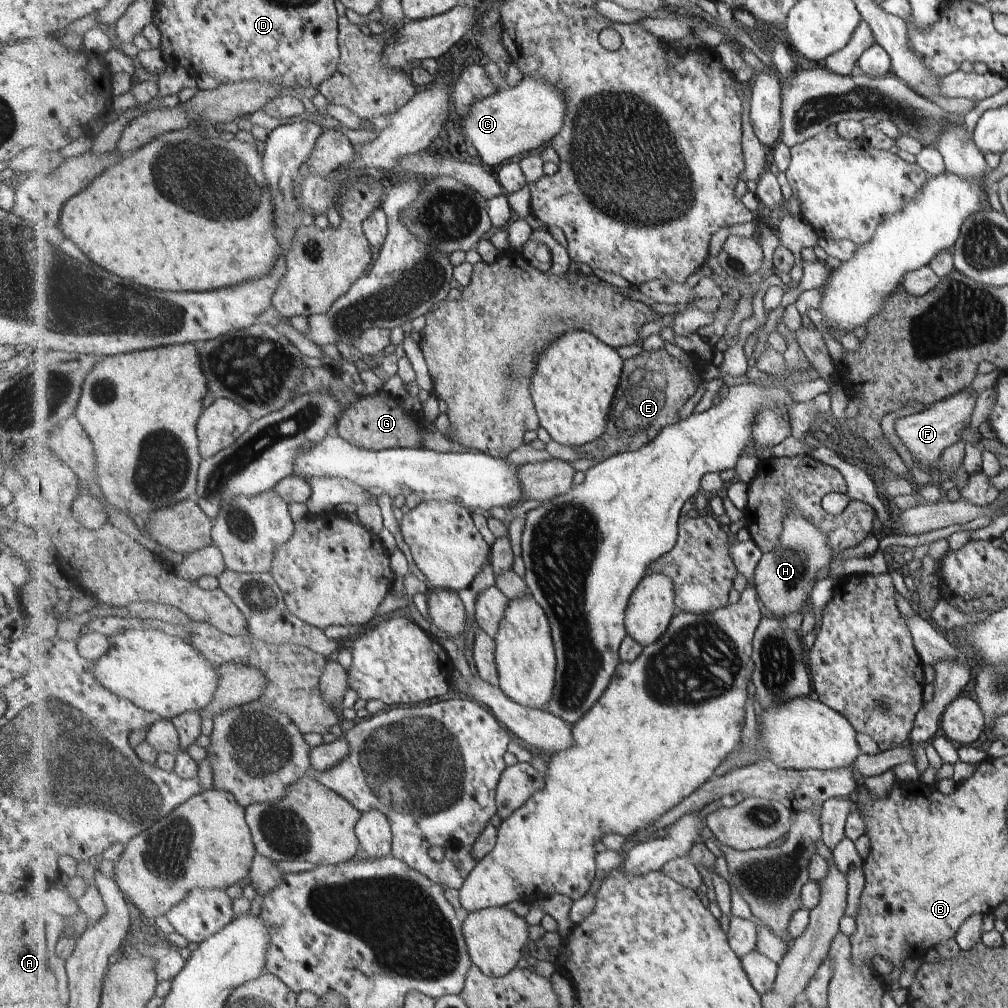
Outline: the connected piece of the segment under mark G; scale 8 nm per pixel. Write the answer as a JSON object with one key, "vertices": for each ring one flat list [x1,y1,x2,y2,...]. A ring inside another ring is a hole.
{"vertices":[[385,391,375,395,365,394,341,416,336,433,356,447,369,450,421,447,424,444,424,428,419,424,417,416,413,416,411,424,411,413,403,409,402,401]]}

